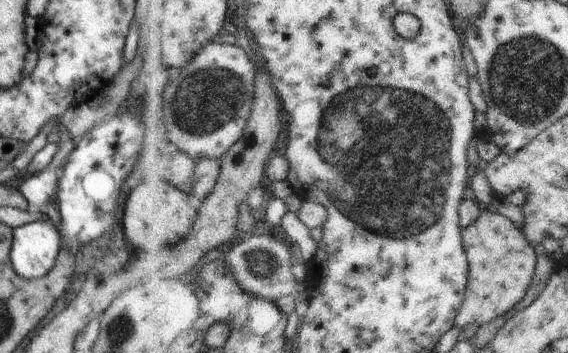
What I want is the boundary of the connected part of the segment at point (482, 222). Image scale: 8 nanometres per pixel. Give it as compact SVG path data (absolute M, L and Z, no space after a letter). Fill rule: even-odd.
M489 207L472 225L463 228L463 236L471 272L467 299L456 325L462 329L472 323L481 327L516 309L527 296L539 264L538 253L521 225Z

